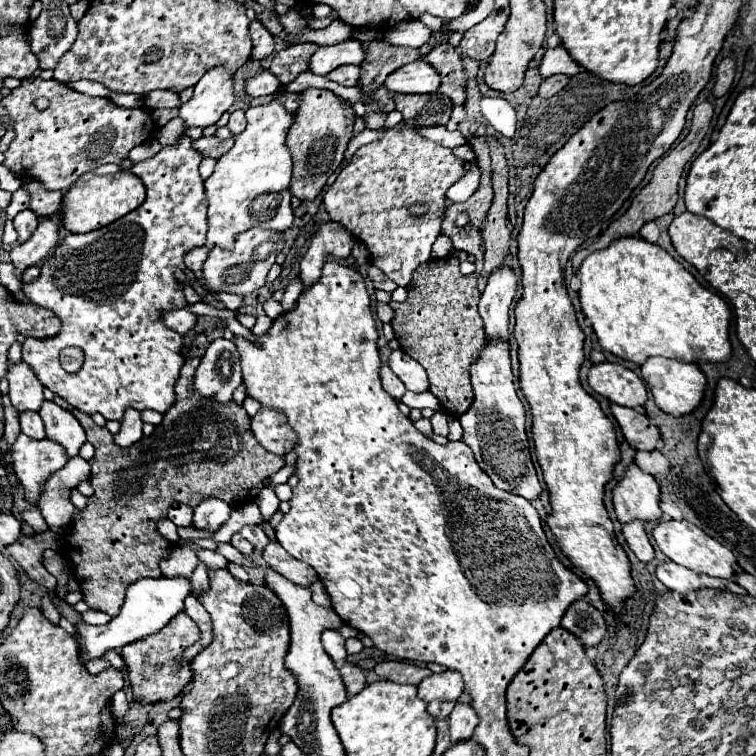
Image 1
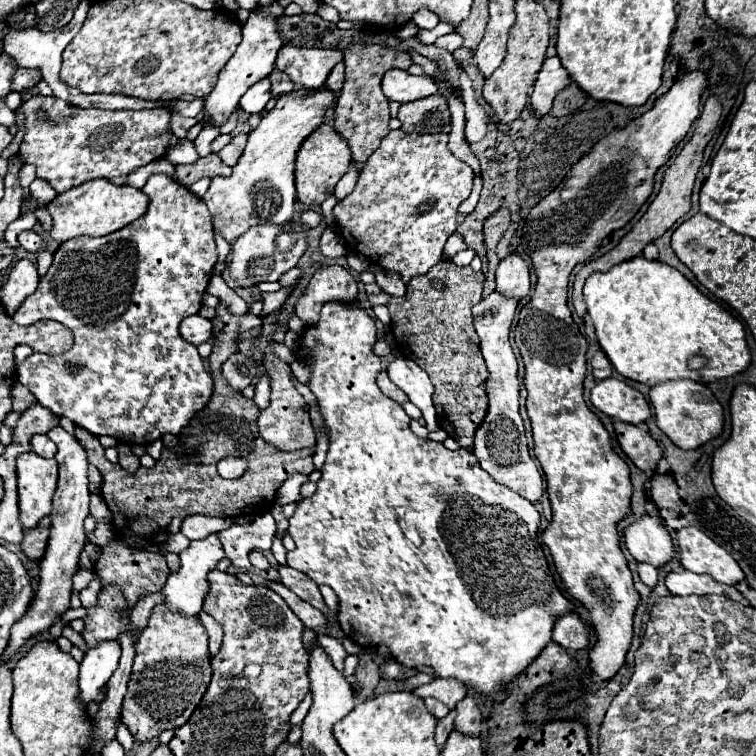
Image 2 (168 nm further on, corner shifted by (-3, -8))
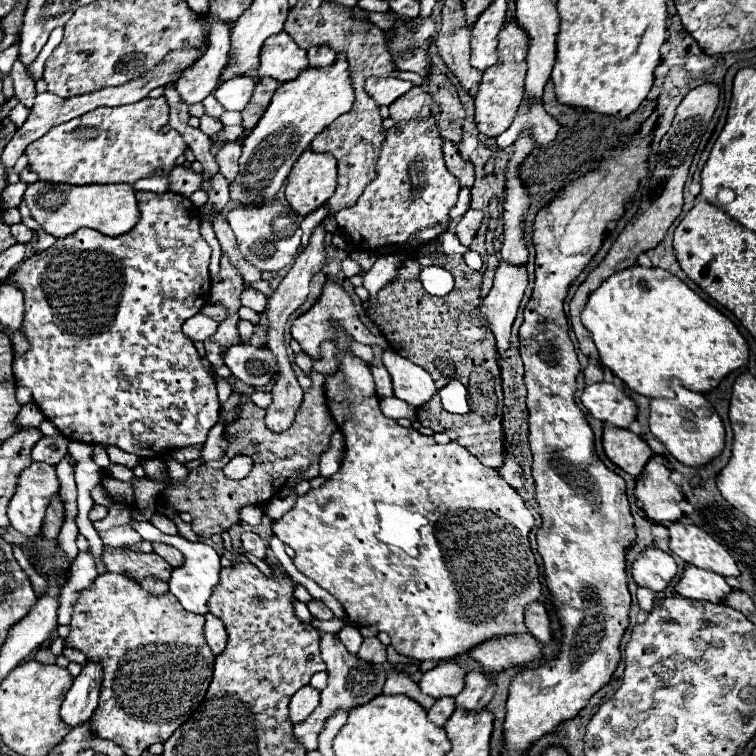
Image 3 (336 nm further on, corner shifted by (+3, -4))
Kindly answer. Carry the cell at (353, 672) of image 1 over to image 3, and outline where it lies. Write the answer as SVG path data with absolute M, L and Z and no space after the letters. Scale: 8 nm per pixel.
M375 636L375 638L365 638L359 654L363 660L371 662L371 664L383 664L385 662L385 646L381 644L381 640Z

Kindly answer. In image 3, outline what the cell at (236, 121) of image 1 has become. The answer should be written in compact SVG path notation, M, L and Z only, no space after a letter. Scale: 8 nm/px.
M229 142L229 144L223 144L219 154L215 156L217 164L219 164L219 172L227 178L227 184L233 184L237 172L239 172L239 166L237 166L237 160L241 156L241 144L239 142Z

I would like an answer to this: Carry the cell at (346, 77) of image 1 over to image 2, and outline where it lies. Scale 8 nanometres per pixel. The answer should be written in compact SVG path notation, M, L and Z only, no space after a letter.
M337 64L331 70L331 74L329 74L327 82L325 82L325 88L331 88L331 90L339 92L343 88L343 82L345 82L345 68L343 68L343 64Z

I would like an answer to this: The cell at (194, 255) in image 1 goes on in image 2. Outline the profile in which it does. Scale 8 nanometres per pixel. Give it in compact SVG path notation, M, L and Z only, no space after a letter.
M215 234L215 240L217 240L217 252L219 252L217 262L225 262L227 256L229 256L229 252L231 252L231 244L221 234Z

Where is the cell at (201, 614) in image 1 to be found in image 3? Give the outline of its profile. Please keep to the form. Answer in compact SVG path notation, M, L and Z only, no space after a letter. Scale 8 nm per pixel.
M205 614L205 640L211 648L211 652L215 656L219 656L225 646L227 646L227 632L225 632L225 626L221 624L221 620L213 614Z

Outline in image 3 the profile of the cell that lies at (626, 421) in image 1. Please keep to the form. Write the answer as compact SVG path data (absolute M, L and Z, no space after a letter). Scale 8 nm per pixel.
M609 424L603 430L603 450L615 466L635 478L643 472L647 460L653 456L647 442L637 434Z

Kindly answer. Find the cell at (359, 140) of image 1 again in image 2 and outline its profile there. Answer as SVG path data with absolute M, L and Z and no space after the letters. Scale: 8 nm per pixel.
M351 162L351 166L349 166L347 174L345 174L345 176L339 180L339 184L335 186L335 194L337 194L337 198L339 198L339 200L341 200L343 196L347 196L347 194L355 188L357 178L359 178L359 166L357 166L355 162Z

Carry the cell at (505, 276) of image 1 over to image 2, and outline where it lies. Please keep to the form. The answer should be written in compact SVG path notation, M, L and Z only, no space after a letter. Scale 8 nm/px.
M517 254L507 256L497 266L497 288L495 292L507 298L523 298L529 294L529 268Z

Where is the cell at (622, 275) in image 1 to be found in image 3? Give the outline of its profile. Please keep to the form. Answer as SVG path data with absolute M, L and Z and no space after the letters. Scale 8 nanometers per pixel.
M633 266L609 276L605 284L589 296L581 312L581 320L599 350L601 364L623 380L633 392L647 398L669 398L673 392L669 382L673 378L677 378L687 390L705 394L717 388L727 374L749 362L749 346L737 326L697 296L685 282L661 268Z

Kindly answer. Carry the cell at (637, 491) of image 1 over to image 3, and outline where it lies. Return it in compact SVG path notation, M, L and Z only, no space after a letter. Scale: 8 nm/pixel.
M649 546L633 562L633 580L637 582L637 586L649 588L655 594L663 592L673 582L675 576L677 576L675 560L657 546Z

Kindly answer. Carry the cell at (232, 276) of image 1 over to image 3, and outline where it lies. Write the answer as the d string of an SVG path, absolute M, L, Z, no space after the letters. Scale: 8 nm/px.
M273 202L255 208L245 208L243 204L239 204L227 212L227 222L237 236L239 250L243 252L243 256L261 272L279 272L295 260L297 250L301 246L301 218L289 206Z

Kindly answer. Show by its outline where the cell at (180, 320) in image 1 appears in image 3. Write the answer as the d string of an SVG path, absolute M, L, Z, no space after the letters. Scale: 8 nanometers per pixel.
M203 312L195 314L193 318L189 318L185 324L183 324L183 334L189 336L191 340L207 340L209 336L213 336L213 332L217 330L219 322L211 320L209 316L205 316Z

